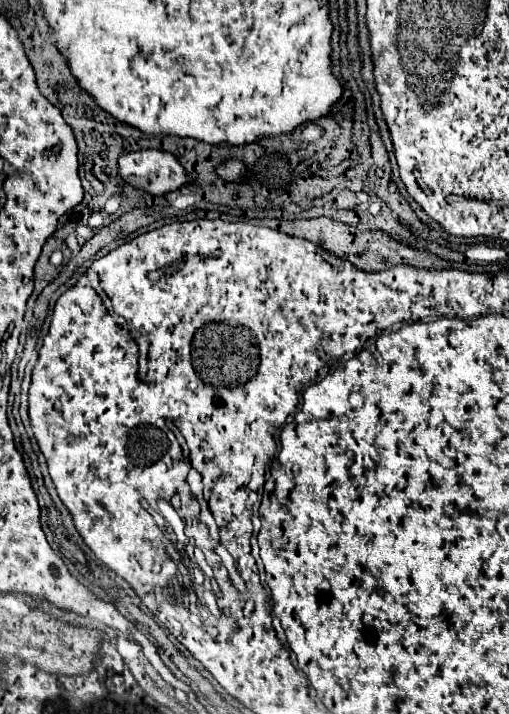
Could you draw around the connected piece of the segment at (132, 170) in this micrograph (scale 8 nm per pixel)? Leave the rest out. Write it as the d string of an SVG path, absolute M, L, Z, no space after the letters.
M146 149L122 155L118 159L120 177L150 193L150 195L166 195L188 183L188 177L178 163L178 159L160 149Z

